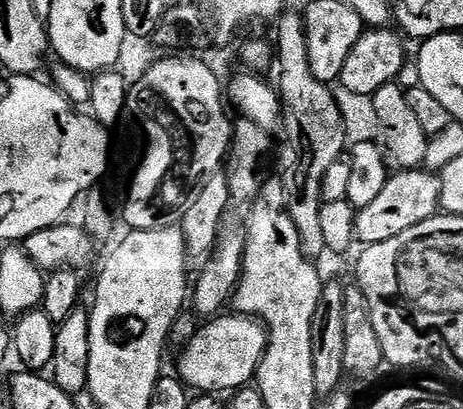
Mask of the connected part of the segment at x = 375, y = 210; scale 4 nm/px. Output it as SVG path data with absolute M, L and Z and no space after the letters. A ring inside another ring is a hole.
M422 167L394 172L378 198L372 203L367 203L367 207L357 210L353 236L362 246L387 243L387 239L403 235L407 227L415 227L427 219L438 216L441 209L441 179L436 172L428 173L427 170L428 168Z

